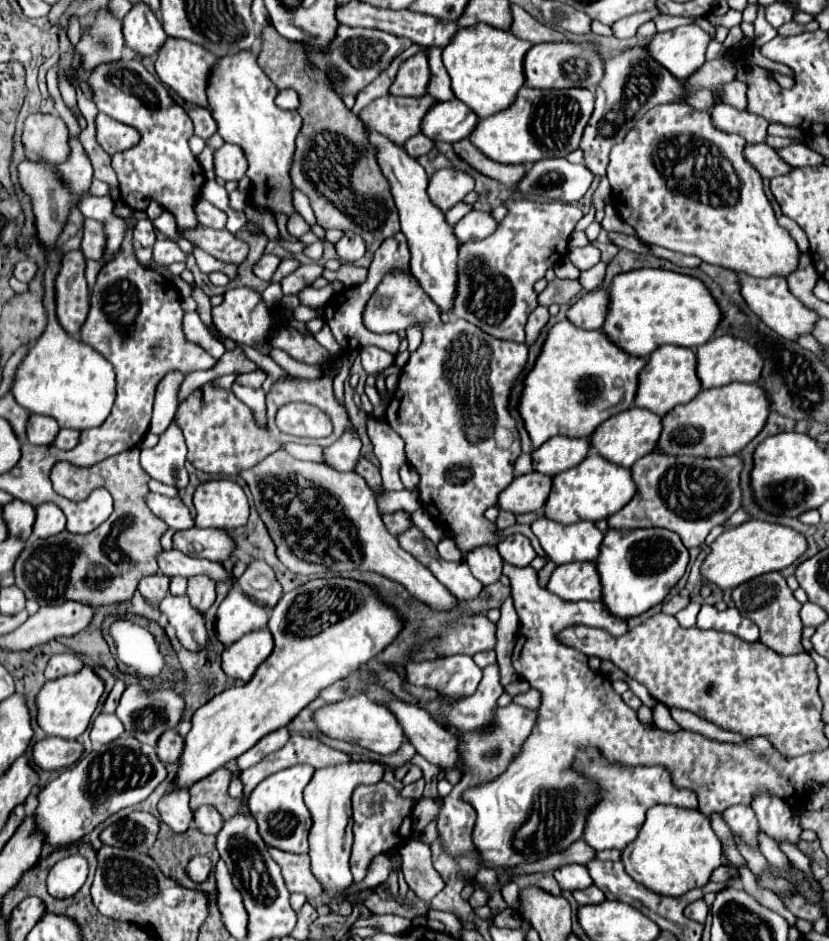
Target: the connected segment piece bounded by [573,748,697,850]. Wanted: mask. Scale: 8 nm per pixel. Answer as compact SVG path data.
M585 748L577 752L573 770L579 770L591 782L597 782L597 796L601 796L589 810L583 832L583 840L593 850L625 850L625 846L637 838L637 832L645 822L645 812L651 806L675 804L681 808L697 808L697 796L693 790L673 786L671 774L663 766L621 766L617 762L609 762L597 748Z

